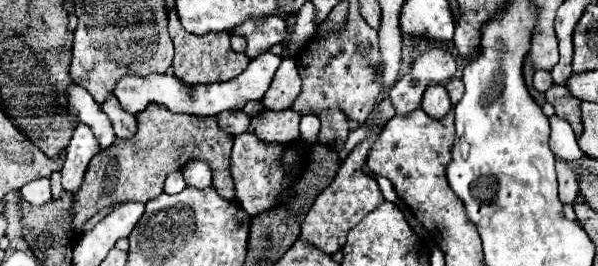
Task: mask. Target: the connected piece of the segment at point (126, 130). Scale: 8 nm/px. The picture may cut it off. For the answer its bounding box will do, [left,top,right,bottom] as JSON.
[100,94,138,138]

